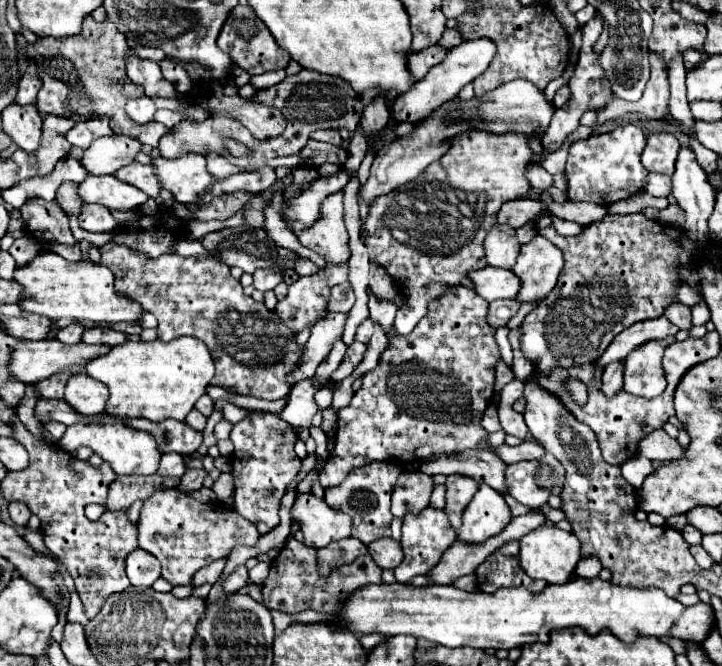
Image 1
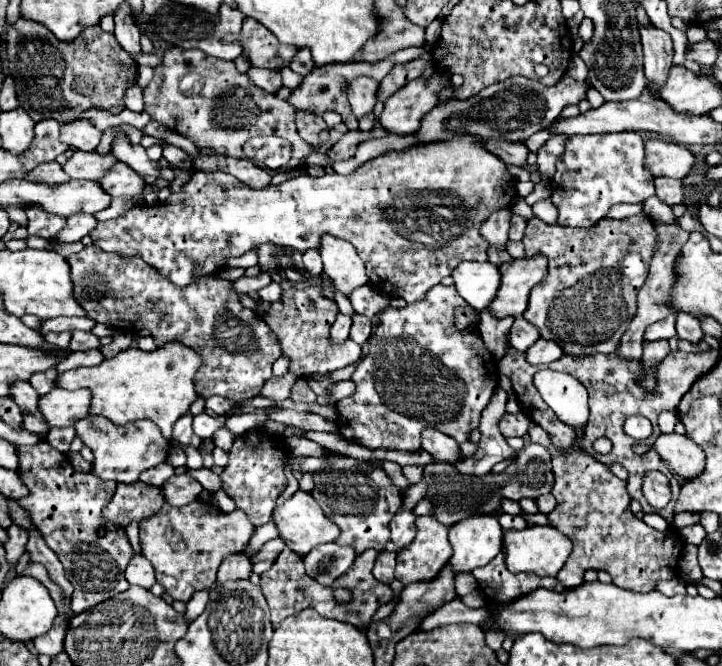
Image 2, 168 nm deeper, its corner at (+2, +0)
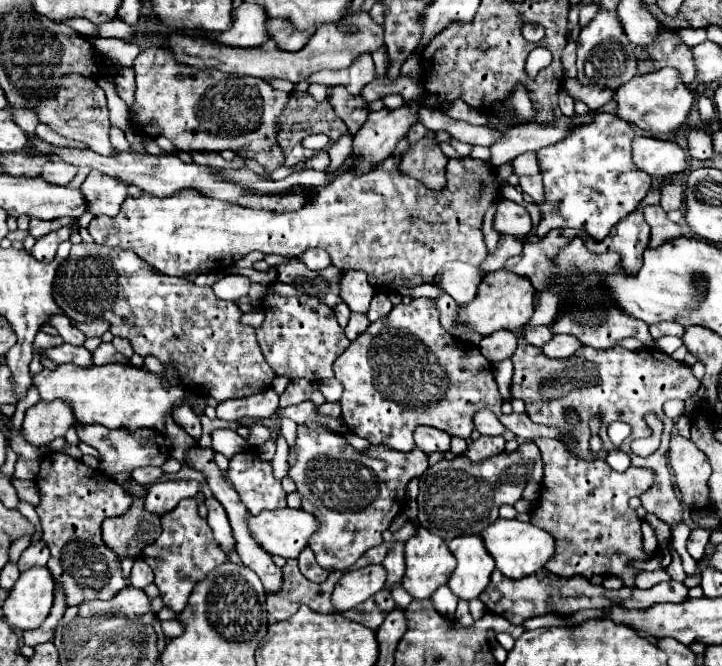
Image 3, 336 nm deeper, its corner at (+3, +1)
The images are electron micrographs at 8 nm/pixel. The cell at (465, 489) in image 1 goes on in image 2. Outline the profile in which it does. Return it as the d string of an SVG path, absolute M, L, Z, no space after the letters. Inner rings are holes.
M497 388L491 398L491 404L481 416L479 424L481 440L477 444L477 452L457 462L457 470L461 470L461 474L485 476L497 462L503 462L513 454L513 448L505 442L505 438L497 430L497 422L505 412L505 402L507 402L507 392L503 388Z

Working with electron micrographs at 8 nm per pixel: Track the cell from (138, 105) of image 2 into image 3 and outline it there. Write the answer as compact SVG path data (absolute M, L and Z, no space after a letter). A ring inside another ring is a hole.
M130 67L120 69L120 73L116 75L116 91L118 91L118 95L126 101L126 105L132 105L132 101L134 101L134 91L136 91L134 69L130 69Z

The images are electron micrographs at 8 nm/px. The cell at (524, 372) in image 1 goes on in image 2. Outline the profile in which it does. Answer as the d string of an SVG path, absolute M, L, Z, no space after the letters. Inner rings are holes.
M541 338L525 354L529 356L529 362L533 362L533 364L549 364L549 362L555 362L557 358L561 358L565 352L561 350L561 346L557 346L557 342Z

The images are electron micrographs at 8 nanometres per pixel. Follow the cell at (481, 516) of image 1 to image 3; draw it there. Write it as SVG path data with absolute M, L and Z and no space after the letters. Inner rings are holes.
M464 535L448 541L448 549L456 557L456 569L448 579L448 587L460 599L474 599L490 581L494 569L492 555L486 553L486 545L480 535Z

